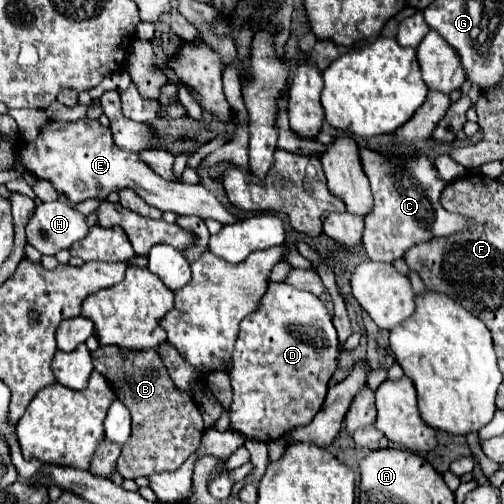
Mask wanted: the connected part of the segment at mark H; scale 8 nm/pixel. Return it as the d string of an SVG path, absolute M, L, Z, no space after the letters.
M54 200L42 202L36 208L32 220L26 224L26 238L40 254L54 256L60 250L70 248L74 242L80 242L88 230L84 214L68 202Z

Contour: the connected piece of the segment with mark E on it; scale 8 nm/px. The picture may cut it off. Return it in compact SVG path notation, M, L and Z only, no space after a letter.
M82 118L78 122L48 122L40 130L36 142L18 142L18 154L22 156L28 172L36 174L38 178L50 180L58 194L68 198L72 204L84 202L88 198L106 200L110 192L116 192L120 188L132 188L150 206L156 206L162 212L174 212L178 216L194 214L202 220L218 220L220 224L238 222L238 218L230 214L228 208L206 186L168 182L156 176L134 152L118 150L112 140L110 128L104 128L98 120Z

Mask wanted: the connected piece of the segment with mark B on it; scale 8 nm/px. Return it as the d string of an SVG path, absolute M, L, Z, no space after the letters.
M100 346L92 352L94 370L100 372L120 402L132 414L132 436L118 458L118 472L124 478L174 472L198 448L204 434L204 420L188 392L176 390L160 354L156 350L120 350L118 346Z

